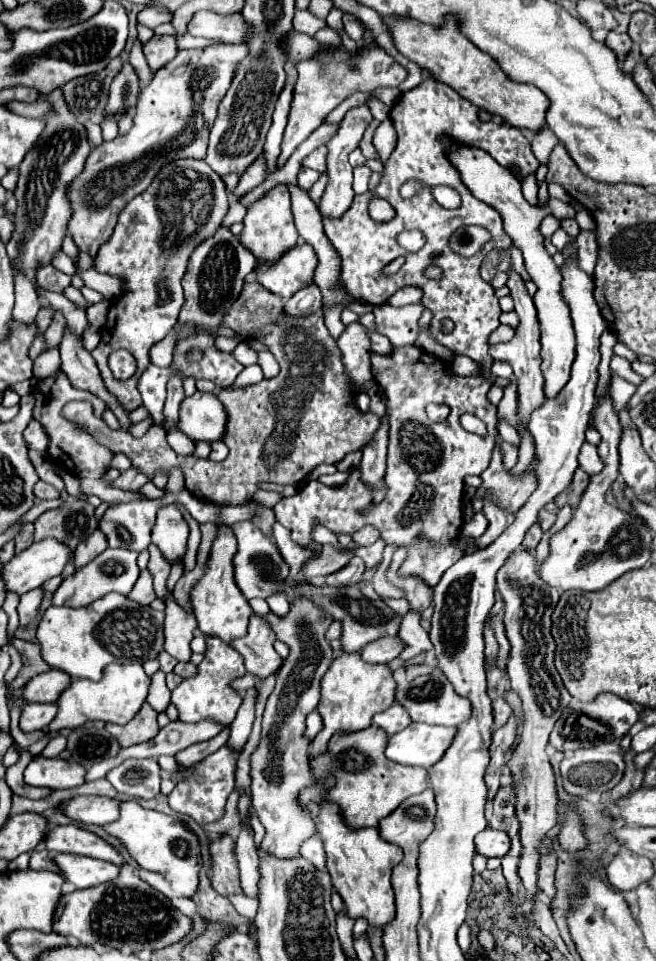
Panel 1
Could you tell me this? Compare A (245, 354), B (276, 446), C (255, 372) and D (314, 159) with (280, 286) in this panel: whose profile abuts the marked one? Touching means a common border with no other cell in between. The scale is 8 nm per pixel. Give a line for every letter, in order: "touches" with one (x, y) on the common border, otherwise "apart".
A: apart
B: touches (267, 288)
C: apart
D: apart

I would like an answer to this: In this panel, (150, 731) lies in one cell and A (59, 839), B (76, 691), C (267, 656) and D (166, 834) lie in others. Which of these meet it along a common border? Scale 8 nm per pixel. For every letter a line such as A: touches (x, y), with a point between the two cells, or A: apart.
A: apart
B: touches (129, 720)
C: apart
D: apart

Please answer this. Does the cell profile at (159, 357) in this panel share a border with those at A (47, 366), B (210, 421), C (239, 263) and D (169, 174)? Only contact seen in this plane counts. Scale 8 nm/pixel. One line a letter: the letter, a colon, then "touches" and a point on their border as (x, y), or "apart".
A: apart
B: apart
C: touches (176, 331)
D: touches (158, 341)

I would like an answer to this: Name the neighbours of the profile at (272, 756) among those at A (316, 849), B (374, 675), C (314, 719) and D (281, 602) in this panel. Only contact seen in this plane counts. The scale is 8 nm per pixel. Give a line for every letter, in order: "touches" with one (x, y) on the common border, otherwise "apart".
A: touches (304, 840)
B: touches (321, 680)
C: touches (305, 724)
D: touches (281, 616)

